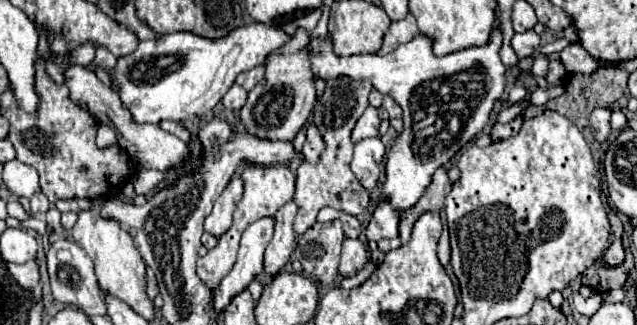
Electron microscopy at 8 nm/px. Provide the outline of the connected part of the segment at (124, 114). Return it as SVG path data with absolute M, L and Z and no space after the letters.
M78 65L70 67L66 71L66 85L70 89L70 99L76 105L80 105L82 109L88 109L98 121L108 121L108 125L116 131L118 145L122 149L126 149L126 153L132 157L132 161L136 163L138 169L168 171L168 169L182 167L188 161L190 149L184 141L180 141L176 135L170 135L170 133L162 131L158 125L136 123L132 113L128 111L128 107L122 103L122 99L108 85L104 85L92 71L88 71L86 67L78 67Z

